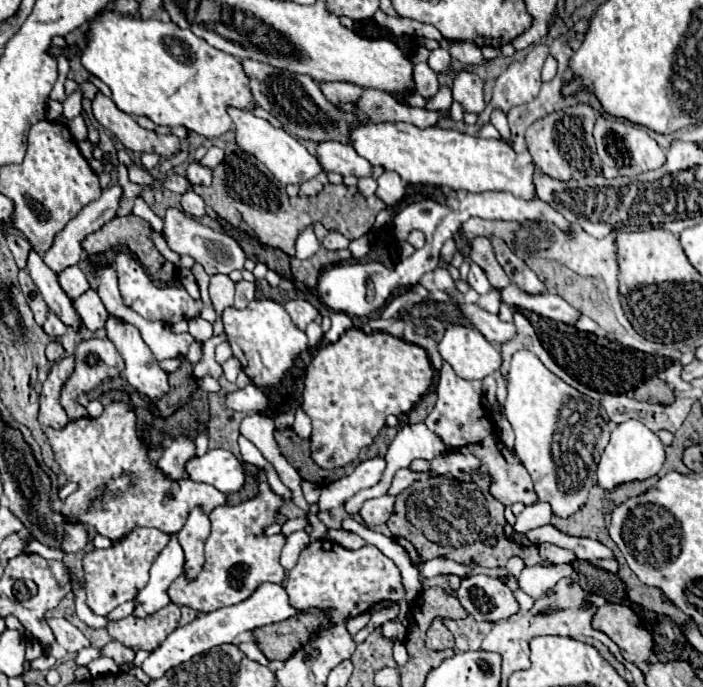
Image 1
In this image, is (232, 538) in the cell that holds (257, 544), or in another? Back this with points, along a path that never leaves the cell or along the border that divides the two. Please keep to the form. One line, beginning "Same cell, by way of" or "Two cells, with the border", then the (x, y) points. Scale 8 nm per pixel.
Same cell, by way of (240, 541), (234, 534)

